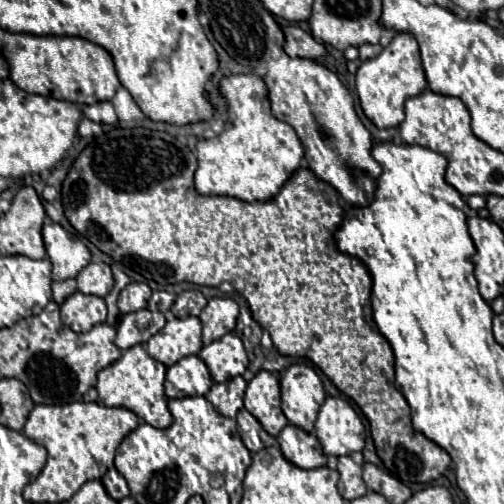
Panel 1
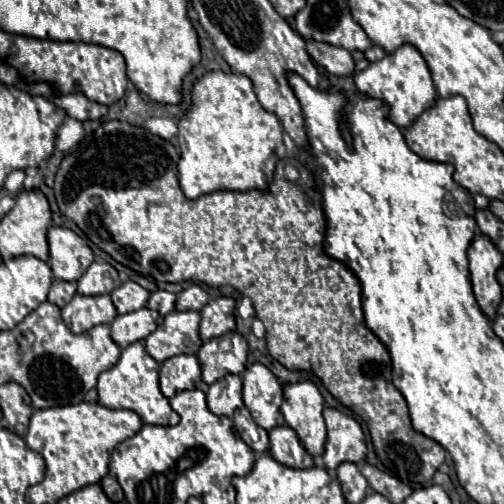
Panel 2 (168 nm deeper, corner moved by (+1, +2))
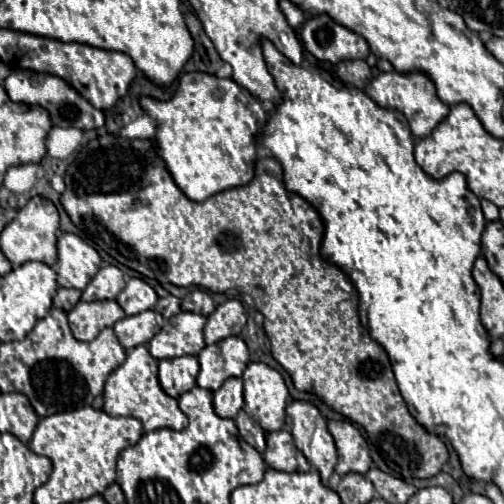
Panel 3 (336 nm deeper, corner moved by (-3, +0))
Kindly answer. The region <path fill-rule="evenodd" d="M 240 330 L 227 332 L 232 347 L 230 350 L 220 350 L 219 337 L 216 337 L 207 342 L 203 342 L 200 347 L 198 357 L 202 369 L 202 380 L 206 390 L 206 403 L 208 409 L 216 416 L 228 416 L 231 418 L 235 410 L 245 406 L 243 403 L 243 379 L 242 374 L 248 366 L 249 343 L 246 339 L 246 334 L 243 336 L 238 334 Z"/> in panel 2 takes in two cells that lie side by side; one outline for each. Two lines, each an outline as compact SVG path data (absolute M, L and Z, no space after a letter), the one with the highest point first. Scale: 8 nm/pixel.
M240 330L227 332L232 347L230 350L220 350L219 337L203 342L198 357L202 369L204 386L211 385L227 374L244 374L248 366L249 343L246 334L238 334Z
M227 374L215 383L205 386L208 409L216 416L231 418L243 403L243 379L239 374Z

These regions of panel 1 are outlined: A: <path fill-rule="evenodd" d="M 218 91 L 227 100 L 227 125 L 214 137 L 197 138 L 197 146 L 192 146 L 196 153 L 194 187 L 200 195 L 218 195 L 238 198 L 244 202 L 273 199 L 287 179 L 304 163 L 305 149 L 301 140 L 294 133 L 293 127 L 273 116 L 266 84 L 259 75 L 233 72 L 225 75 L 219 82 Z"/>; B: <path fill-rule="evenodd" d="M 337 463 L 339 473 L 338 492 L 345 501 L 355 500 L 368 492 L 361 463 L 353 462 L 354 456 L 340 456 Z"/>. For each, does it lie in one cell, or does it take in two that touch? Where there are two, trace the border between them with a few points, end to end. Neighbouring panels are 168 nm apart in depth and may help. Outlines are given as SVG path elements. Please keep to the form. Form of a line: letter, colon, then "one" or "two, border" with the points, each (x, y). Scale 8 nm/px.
A: one
B: one

